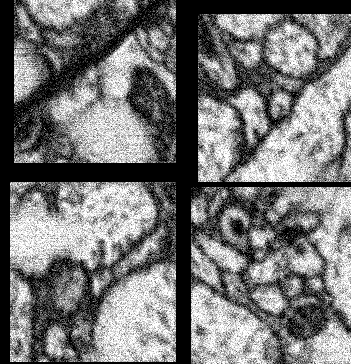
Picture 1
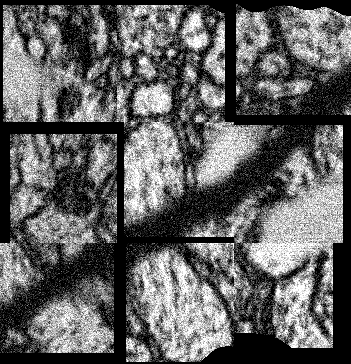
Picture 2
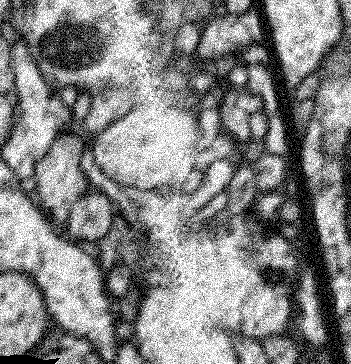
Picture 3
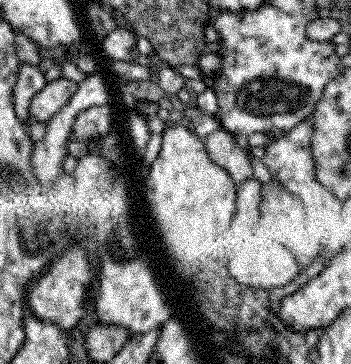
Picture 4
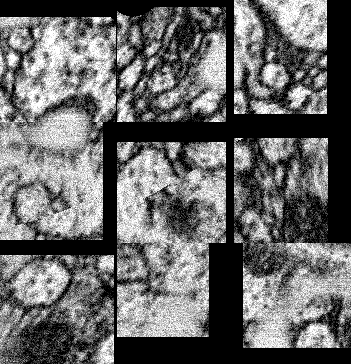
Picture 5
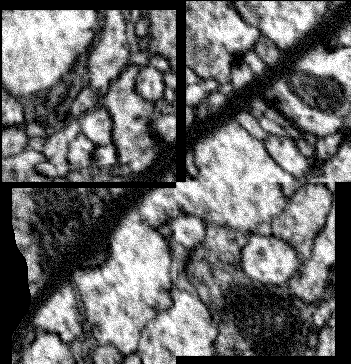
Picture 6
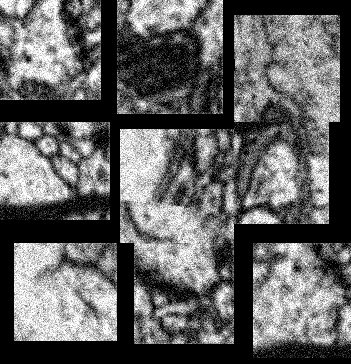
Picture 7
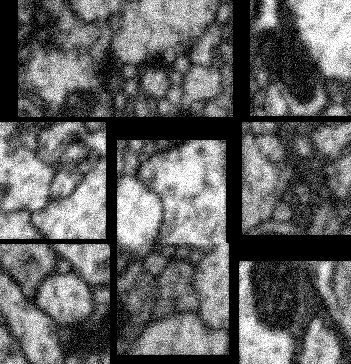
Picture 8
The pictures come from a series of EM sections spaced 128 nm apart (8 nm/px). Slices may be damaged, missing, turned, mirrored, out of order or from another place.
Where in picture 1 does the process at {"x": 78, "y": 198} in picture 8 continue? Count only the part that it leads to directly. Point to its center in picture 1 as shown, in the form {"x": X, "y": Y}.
{"x": 237, "y": 352}

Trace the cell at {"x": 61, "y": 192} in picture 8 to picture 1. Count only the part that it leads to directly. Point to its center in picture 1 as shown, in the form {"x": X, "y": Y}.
{"x": 269, "y": 298}

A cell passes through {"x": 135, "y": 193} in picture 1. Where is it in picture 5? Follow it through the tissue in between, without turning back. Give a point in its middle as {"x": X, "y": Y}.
{"x": 202, "y": 246}

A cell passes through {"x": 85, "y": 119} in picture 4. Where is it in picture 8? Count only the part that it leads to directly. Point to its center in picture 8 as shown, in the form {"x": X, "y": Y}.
{"x": 274, "y": 105}

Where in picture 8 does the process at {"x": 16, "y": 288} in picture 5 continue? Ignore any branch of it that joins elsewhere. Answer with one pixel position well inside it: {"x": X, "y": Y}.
{"x": 64, "y": 299}

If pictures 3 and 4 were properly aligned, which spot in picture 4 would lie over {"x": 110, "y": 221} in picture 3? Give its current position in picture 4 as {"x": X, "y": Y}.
{"x": 236, "y": 263}

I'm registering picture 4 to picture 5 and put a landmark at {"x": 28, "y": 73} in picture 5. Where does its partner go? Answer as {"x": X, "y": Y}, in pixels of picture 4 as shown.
{"x": 322, "y": 54}

